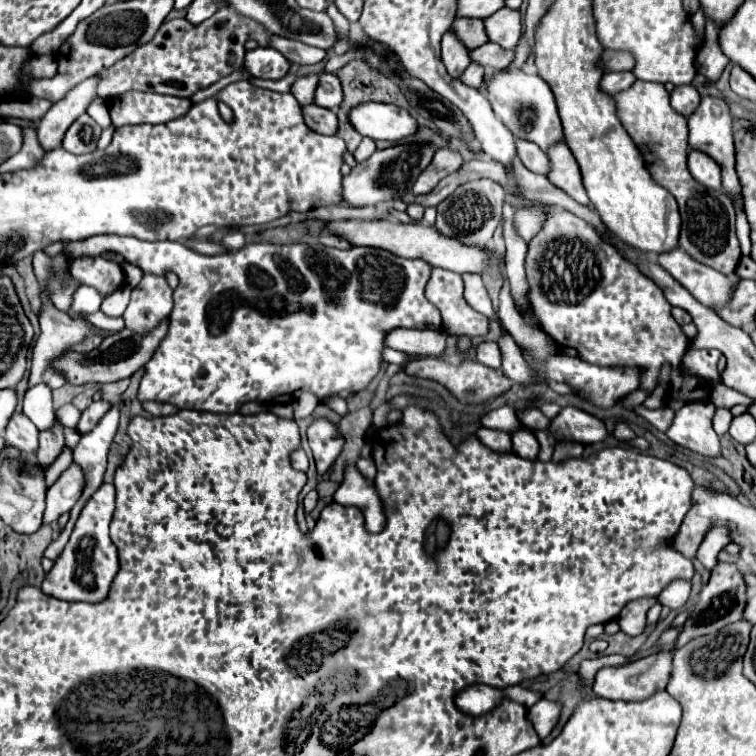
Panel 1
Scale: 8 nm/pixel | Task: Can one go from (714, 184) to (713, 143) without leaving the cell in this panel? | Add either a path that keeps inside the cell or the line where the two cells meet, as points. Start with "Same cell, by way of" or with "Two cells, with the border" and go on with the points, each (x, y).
Two cells, with the border (690, 149), (708, 154), (708, 157), (713, 158), (719, 164), (722, 170), (723, 190)

